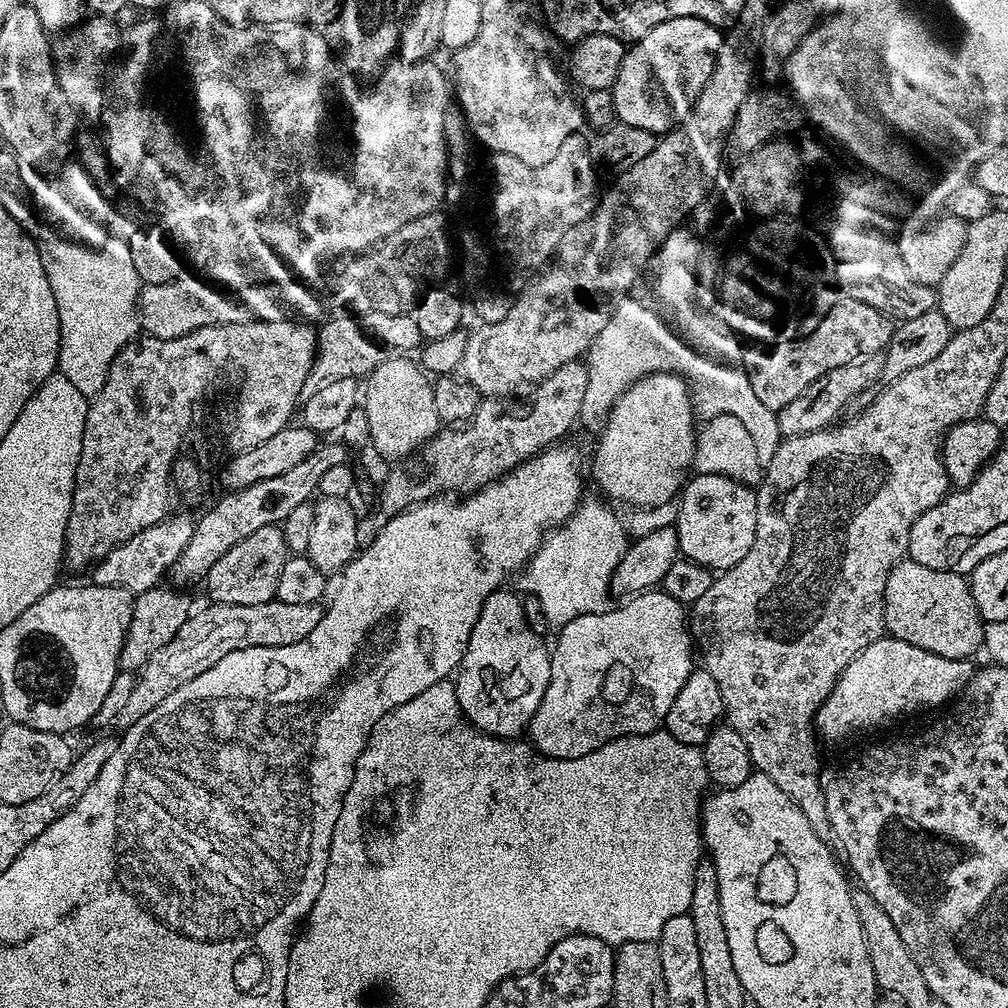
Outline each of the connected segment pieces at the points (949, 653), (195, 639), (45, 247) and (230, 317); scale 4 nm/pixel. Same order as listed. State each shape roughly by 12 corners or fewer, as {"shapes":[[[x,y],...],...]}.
{"shapes":[[[890,570],[884,630],[946,658],[981,651],[961,573]],[[215,602],[137,675],[129,728],[234,650],[302,642],[325,609]],[[123,235],[37,248],[58,306],[57,369],[84,397],[141,331]],[[199,275],[149,284],[147,335],[276,320],[278,296]]]}

